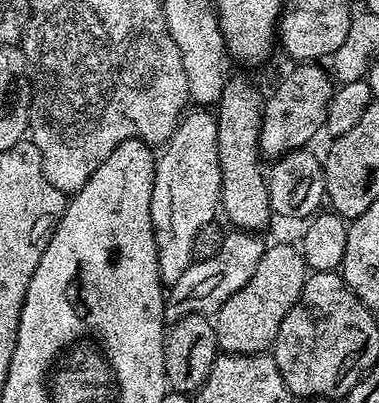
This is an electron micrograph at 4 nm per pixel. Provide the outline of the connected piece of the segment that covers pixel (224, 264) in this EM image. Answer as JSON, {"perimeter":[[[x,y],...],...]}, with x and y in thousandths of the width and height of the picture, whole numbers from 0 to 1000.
{"perimeter":[[[596,573],[583,588],[573,628],[544,645],[509,650],[464,705],[454,707],[435,759],[438,797],[464,799],[485,784],[570,777],[573,767],[588,759],[588,749],[599,749],[599,739],[620,730],[620,720],[652,710],[662,680],[673,680],[683,640],[704,613],[702,598],[689,598],[689,591],[662,576]]]}

